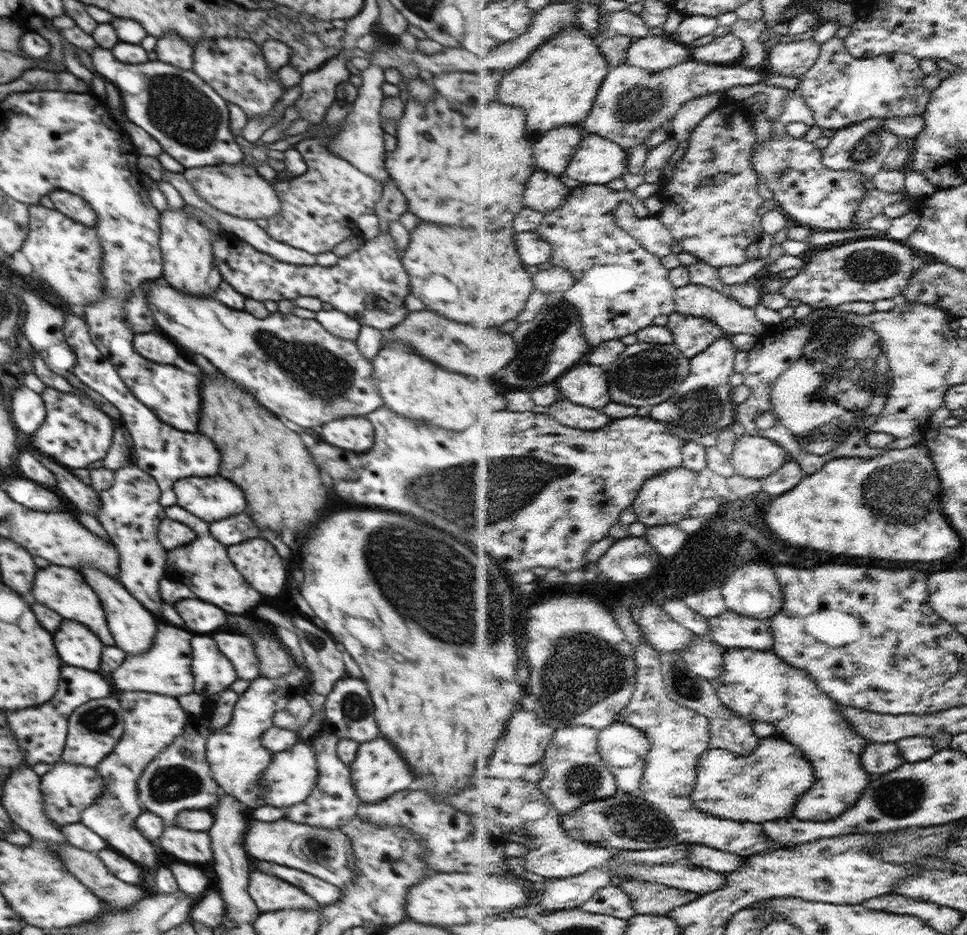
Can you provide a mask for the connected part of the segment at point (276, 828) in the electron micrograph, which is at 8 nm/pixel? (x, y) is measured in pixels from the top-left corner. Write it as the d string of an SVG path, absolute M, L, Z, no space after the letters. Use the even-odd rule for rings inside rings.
M250 820L250 826L246 830L246 836L244 836L244 848L250 856L258 858L258 860L266 860L266 862L273 862L280 866L287 866L288 868L298 869L302 872L311 874L316 878L320 878L329 882L330 884L336 885L337 887L345 888L346 885L351 883L351 880L355 876L355 871L350 868L324 868L317 862L312 862L303 858L298 858L293 850L290 850L290 840L293 840L298 835L306 834L310 832L312 828L308 824L296 824L289 820L278 820L278 822L258 822L258 820Z

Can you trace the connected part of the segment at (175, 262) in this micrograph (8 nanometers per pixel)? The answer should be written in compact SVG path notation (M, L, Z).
M167 207L158 216L158 222L161 226L159 245L163 260L160 277L184 294L212 296L223 281L212 250L215 234L184 209L173 210Z

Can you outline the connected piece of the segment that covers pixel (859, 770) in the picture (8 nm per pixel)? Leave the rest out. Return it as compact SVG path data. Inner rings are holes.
M744 648L729 649L726 656L726 669L715 684L721 699L742 717L749 721L765 721L779 727L779 734L800 747L814 763L816 778L815 785L800 797L800 810L796 816L803 821L832 821L838 814L847 813L866 793L868 786L875 777L864 766L862 754L870 740L855 730L839 707L842 704L832 698L819 682L807 671L790 662L786 662L774 649L756 650Z

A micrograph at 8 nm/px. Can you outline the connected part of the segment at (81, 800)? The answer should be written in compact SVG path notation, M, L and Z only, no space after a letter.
M63 760L54 763L53 766L52 770L41 776L39 786L44 799L44 812L52 822L62 827L80 822L82 811L105 793L104 781L92 766L82 766Z

